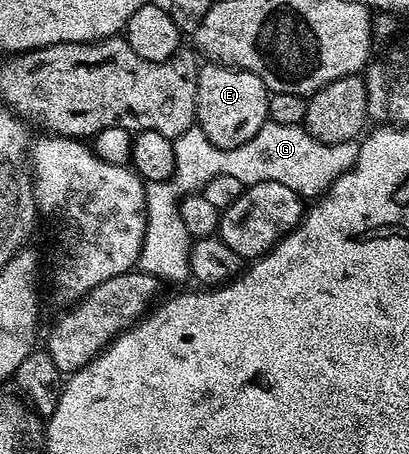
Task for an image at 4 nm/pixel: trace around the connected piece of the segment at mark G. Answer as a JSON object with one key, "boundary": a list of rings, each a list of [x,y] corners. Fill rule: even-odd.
{"boundary":[[[268,120],[266,125],[241,147],[222,149],[214,145],[198,127],[185,130],[175,142],[175,193],[161,193],[165,209],[171,209],[173,221],[179,213],[180,200],[198,194],[217,175],[233,175],[246,187],[262,181],[285,183],[304,199],[315,199],[327,192],[327,188],[341,175],[355,168],[359,154],[359,141],[346,141],[326,145],[309,135],[303,125],[286,125]]]}

